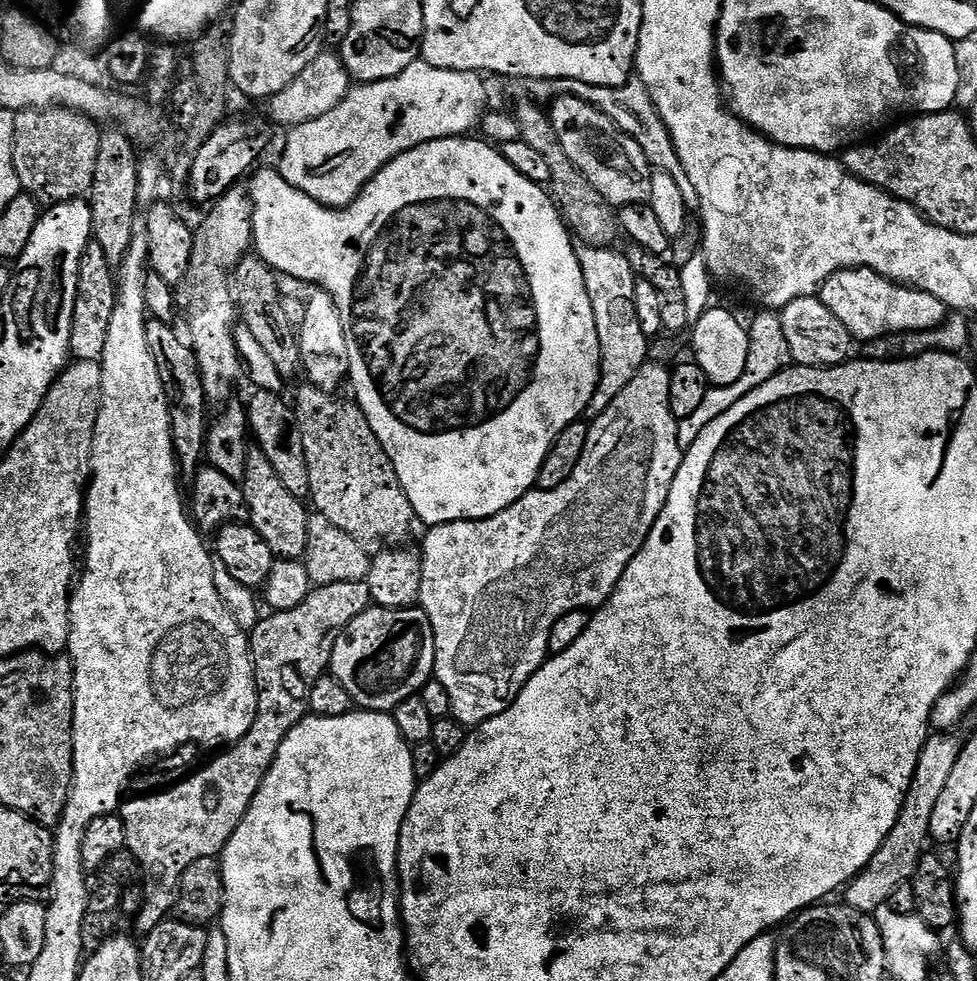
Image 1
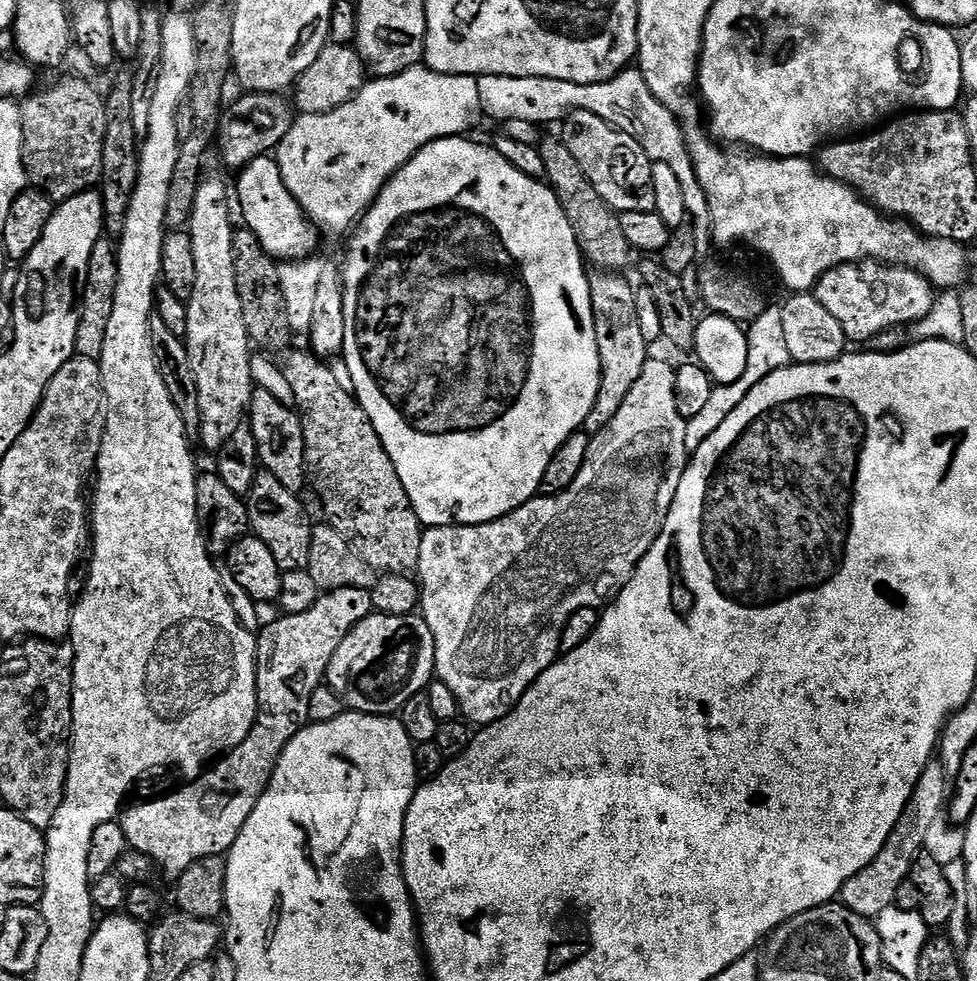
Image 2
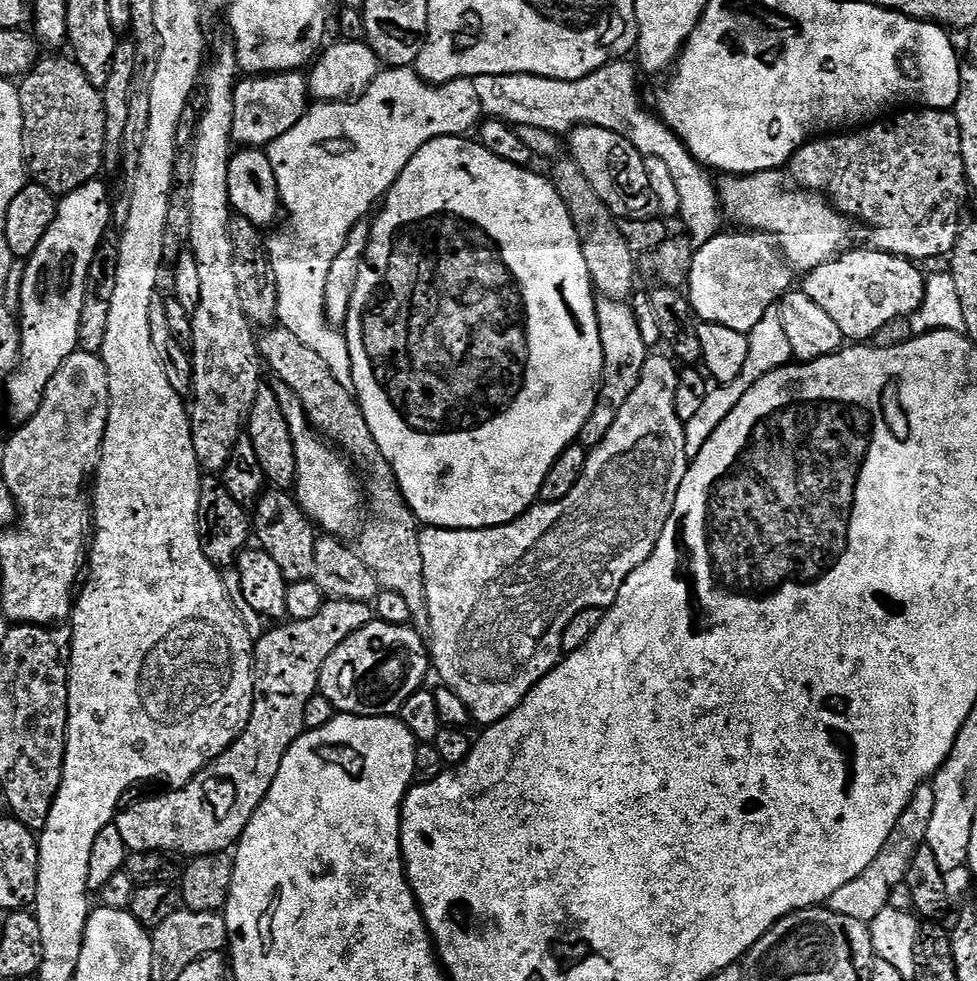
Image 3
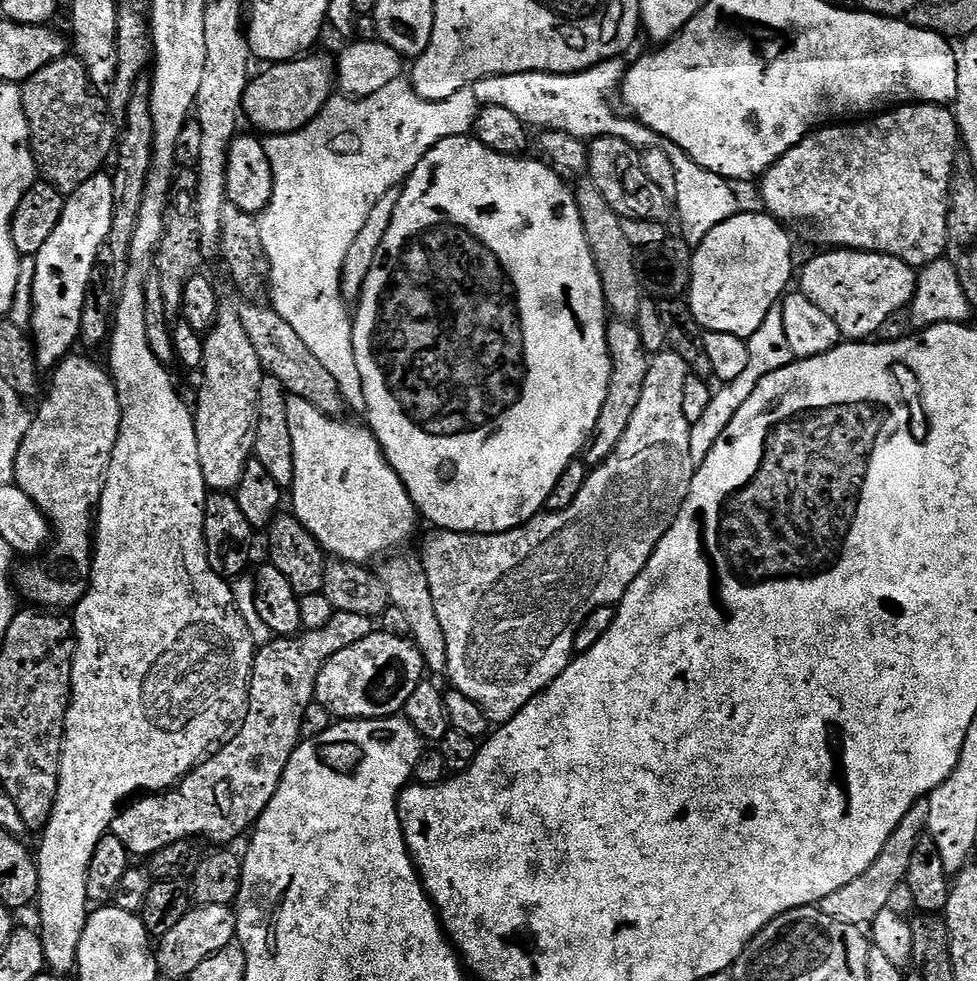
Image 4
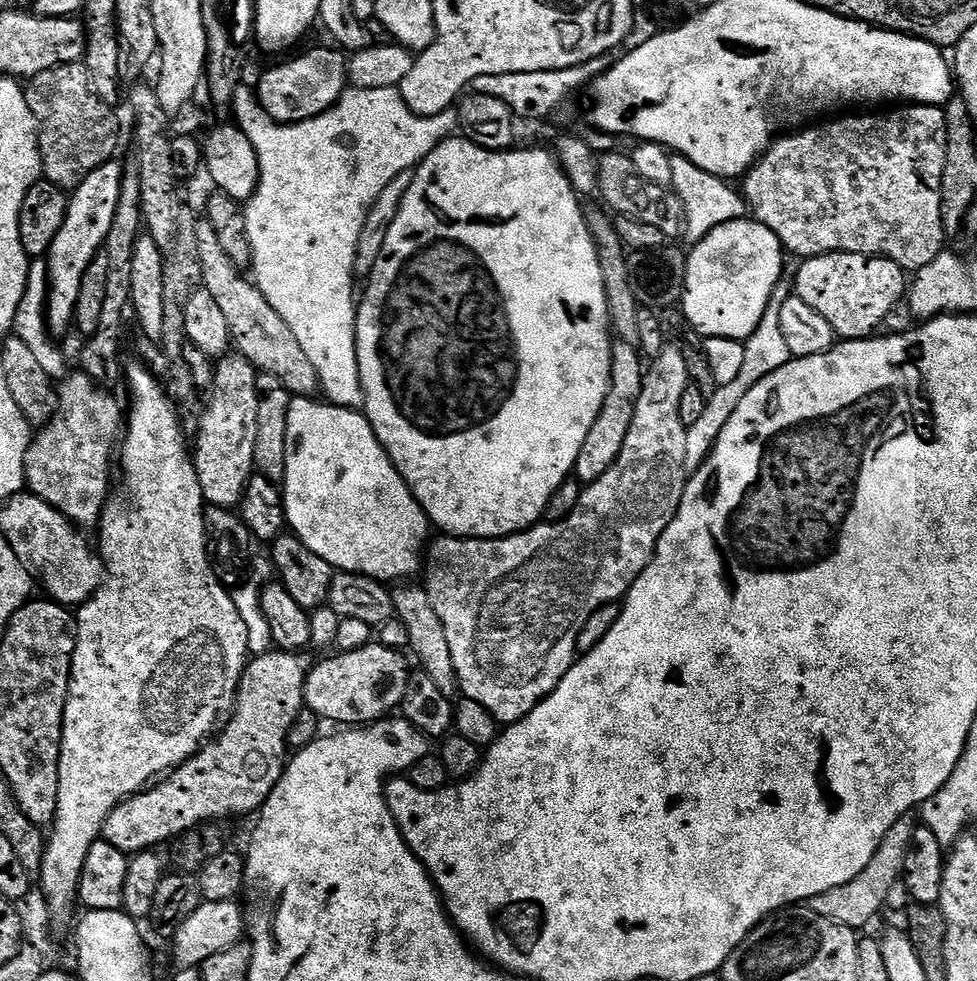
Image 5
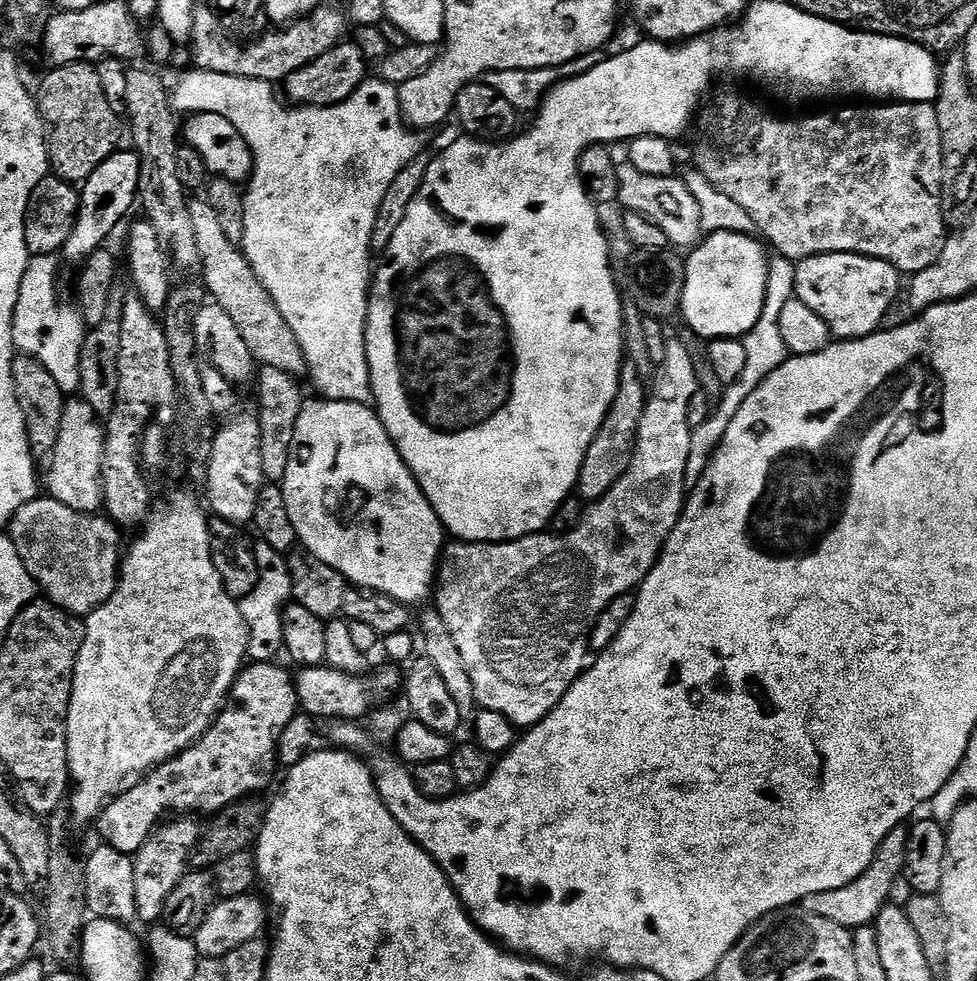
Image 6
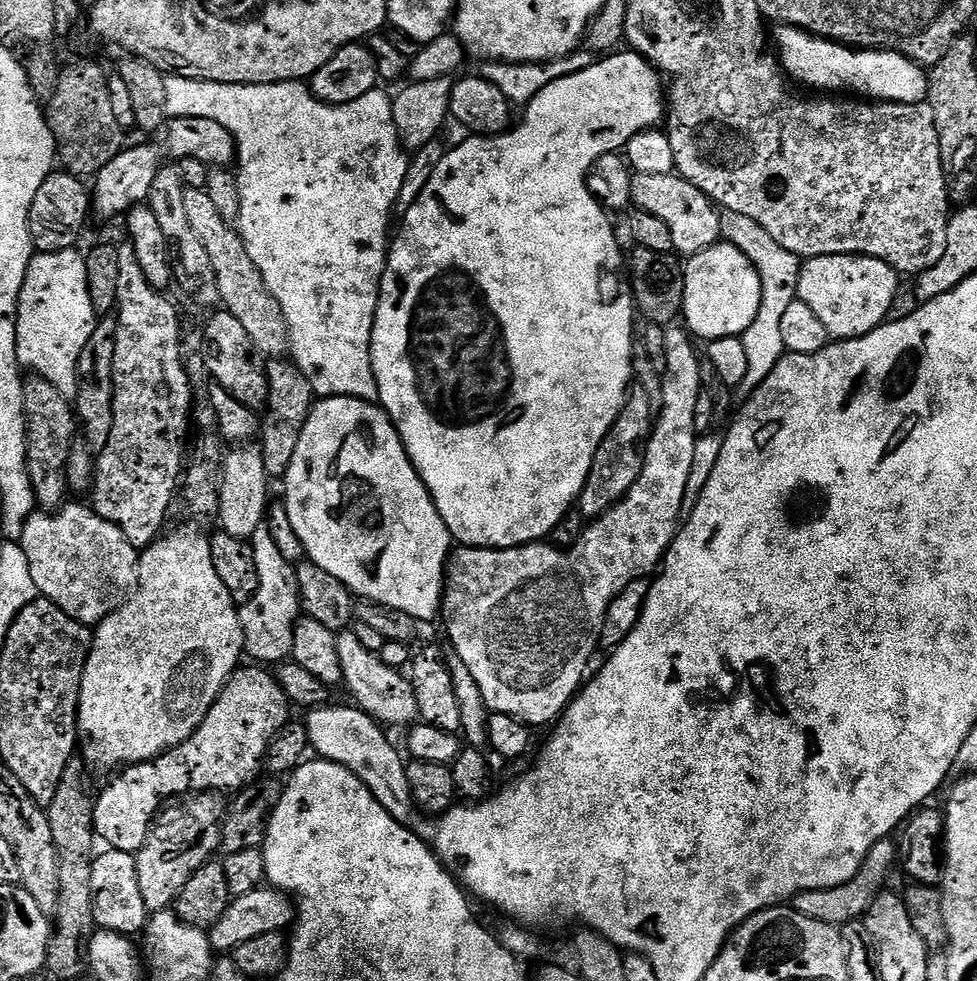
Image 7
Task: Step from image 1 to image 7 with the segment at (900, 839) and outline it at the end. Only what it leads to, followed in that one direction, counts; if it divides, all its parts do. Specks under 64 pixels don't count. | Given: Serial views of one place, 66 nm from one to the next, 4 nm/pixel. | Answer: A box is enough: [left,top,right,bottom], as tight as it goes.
[794,838,898,926]

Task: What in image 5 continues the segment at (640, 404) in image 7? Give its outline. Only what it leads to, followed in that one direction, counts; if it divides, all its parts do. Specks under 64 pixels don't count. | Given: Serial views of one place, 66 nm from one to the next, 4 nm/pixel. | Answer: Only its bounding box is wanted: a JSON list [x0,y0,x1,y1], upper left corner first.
[574,342,646,486]

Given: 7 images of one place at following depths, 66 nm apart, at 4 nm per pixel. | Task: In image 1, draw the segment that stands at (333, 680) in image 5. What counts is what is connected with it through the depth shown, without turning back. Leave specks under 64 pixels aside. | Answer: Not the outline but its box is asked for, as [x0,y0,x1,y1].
[331,606,436,713]

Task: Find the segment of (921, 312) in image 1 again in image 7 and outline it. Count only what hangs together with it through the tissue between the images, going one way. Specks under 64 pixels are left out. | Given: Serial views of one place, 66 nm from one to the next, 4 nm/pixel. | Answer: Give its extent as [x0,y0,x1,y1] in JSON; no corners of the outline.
[796,256,898,341]

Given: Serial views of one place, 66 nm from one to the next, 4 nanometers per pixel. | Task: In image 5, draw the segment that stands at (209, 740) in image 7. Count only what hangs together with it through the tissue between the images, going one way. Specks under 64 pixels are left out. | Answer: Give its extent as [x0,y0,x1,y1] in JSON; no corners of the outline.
[102,650,305,854]

